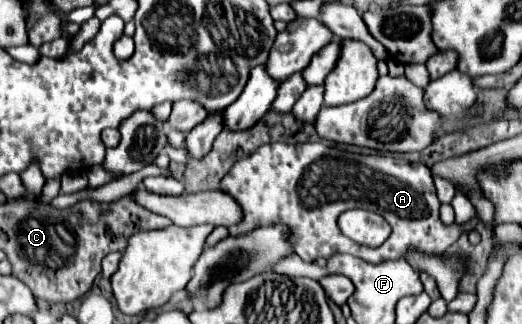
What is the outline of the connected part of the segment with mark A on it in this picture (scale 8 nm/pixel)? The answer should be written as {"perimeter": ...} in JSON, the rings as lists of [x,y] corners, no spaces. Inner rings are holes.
{"perimeter":[[[264,144],[248,158],[238,160],[222,180],[222,190],[234,196],[244,210],[242,224],[230,226],[232,236],[248,234],[260,226],[284,224],[290,230],[290,246],[304,260],[330,258],[336,252],[358,256],[366,262],[384,262],[402,258],[408,248],[426,254],[444,254],[464,232],[476,228],[478,220],[472,218],[464,224],[442,224],[440,202],[436,196],[430,168],[422,162],[406,162],[392,156],[364,156],[340,152],[326,144]],[[336,206],[364,206],[366,210],[380,212],[392,226],[390,238],[378,246],[358,246],[336,230]]]}

